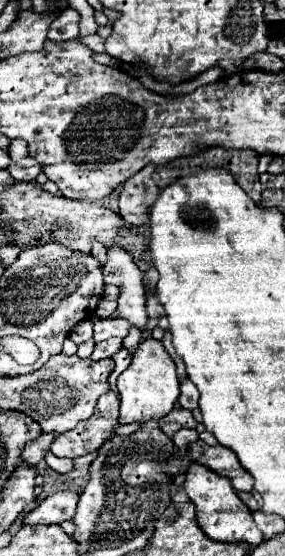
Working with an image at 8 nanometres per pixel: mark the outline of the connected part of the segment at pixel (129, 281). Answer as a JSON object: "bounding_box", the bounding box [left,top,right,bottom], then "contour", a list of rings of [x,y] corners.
{"bounding_box":[104,248,152,340],"contour":[[[108,248],[108,262],[104,266],[104,282],[116,284],[122,292],[118,298],[118,312],[132,326],[142,332],[142,340],[152,338],[148,334],[148,314],[142,284],[142,270],[130,258],[126,250]]]}

